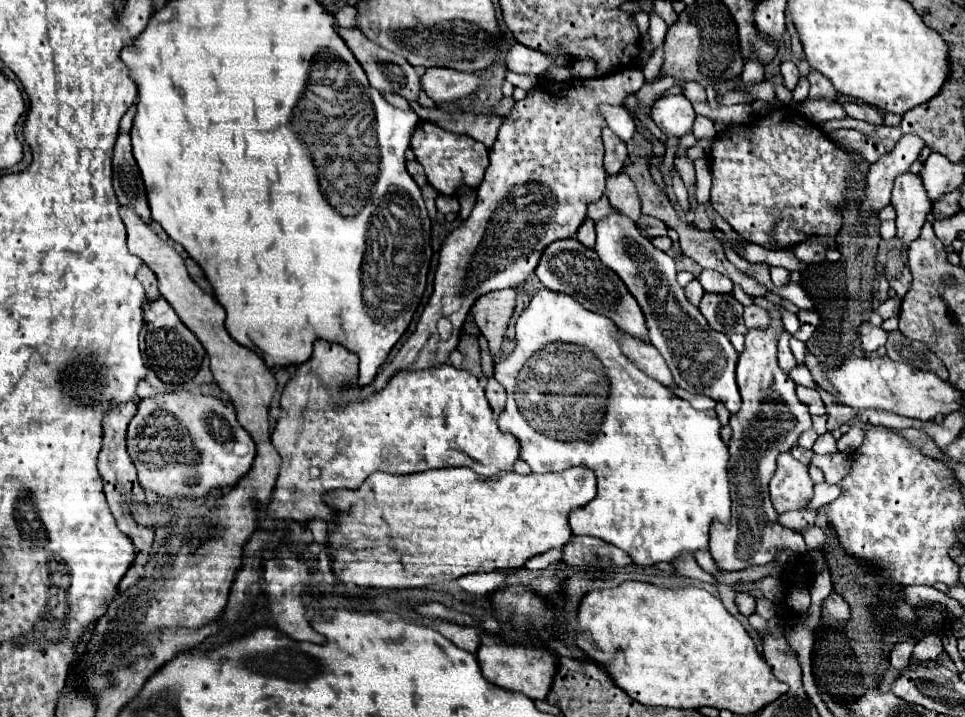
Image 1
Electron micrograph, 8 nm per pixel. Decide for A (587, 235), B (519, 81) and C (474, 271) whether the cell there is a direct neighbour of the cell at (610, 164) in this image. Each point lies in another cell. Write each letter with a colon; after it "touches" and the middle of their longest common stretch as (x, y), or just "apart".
A: apart
B: apart
C: touches (603, 151)

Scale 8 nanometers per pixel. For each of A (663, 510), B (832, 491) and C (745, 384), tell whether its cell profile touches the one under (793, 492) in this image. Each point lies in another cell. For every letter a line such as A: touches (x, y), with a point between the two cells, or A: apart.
A: apart
B: touches (812, 496)
C: touches (770, 480)

